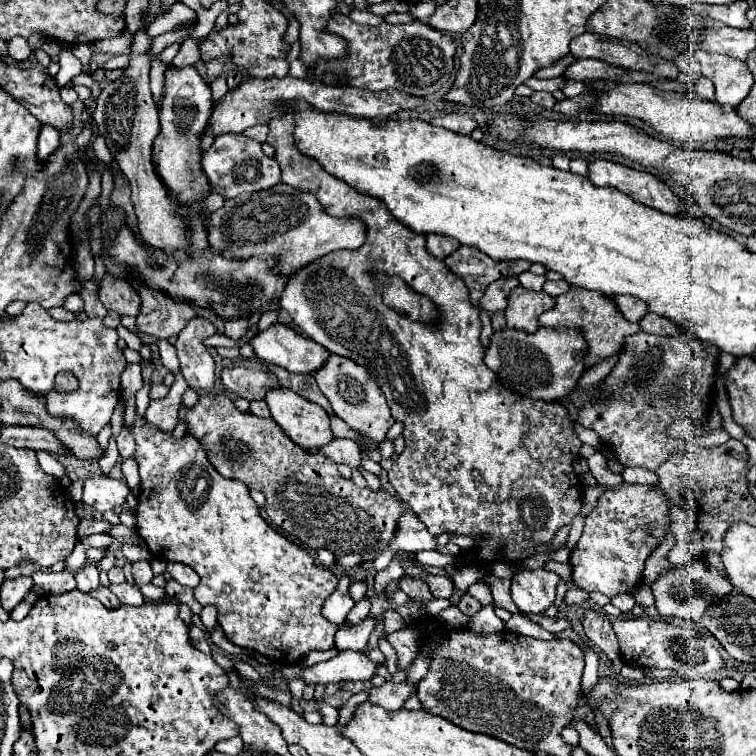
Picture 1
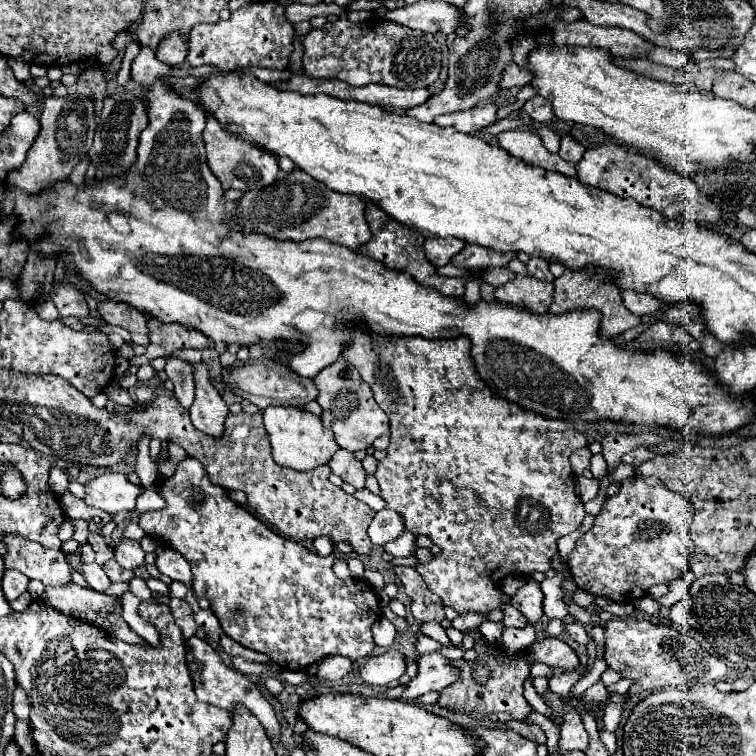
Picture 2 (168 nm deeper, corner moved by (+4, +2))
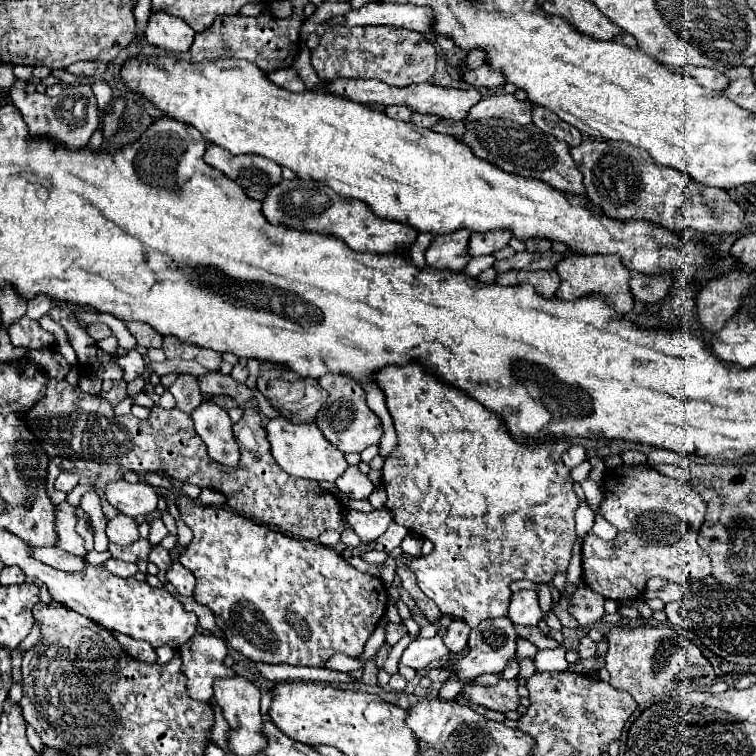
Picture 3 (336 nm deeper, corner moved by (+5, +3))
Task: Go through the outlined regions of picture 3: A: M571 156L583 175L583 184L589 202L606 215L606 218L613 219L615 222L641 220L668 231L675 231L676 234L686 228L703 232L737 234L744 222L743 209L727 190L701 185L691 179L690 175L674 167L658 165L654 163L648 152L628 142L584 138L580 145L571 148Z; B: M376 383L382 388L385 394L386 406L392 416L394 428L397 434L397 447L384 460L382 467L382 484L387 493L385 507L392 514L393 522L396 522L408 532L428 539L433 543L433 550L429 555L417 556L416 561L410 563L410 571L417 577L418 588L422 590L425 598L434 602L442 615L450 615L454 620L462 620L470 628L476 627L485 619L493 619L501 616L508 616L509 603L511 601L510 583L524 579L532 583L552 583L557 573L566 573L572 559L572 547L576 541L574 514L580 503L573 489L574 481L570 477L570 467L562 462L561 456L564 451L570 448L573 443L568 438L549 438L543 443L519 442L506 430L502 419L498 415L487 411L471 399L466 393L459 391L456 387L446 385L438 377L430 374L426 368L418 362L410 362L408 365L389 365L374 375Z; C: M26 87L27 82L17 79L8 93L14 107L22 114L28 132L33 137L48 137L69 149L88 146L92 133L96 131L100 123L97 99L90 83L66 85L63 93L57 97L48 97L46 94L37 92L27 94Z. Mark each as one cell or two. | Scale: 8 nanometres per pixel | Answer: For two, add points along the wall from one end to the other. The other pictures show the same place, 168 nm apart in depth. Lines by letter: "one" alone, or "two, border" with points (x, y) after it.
A: one
B: one
C: one

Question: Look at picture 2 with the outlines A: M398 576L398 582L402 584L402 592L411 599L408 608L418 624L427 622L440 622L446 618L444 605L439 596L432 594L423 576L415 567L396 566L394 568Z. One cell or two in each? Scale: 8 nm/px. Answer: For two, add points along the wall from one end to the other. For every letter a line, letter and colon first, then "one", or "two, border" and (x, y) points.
A: one

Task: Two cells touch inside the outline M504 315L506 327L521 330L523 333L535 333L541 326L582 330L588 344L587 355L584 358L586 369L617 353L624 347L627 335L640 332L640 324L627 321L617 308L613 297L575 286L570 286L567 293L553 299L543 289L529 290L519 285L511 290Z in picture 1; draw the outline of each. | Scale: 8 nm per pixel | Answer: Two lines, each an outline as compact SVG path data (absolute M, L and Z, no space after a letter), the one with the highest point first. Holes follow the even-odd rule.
M519 285L511 290L504 311L506 327L521 330L523 333L535 333L540 327L539 316L546 310L551 310L555 304L555 299L543 289L529 290Z
M570 286L569 291L557 296L555 301L556 304L551 310L546 310L539 316L539 326L582 330L588 344L587 355L584 358L586 369L617 353L621 347L624 347L627 335L640 332L640 324L627 321L617 308L613 297L605 296L600 292Z

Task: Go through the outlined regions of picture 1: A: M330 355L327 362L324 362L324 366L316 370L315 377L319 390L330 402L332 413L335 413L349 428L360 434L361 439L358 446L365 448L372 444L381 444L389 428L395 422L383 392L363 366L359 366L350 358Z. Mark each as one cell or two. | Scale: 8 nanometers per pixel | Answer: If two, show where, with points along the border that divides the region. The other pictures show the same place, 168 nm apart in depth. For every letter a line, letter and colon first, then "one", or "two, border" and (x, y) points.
A: one

